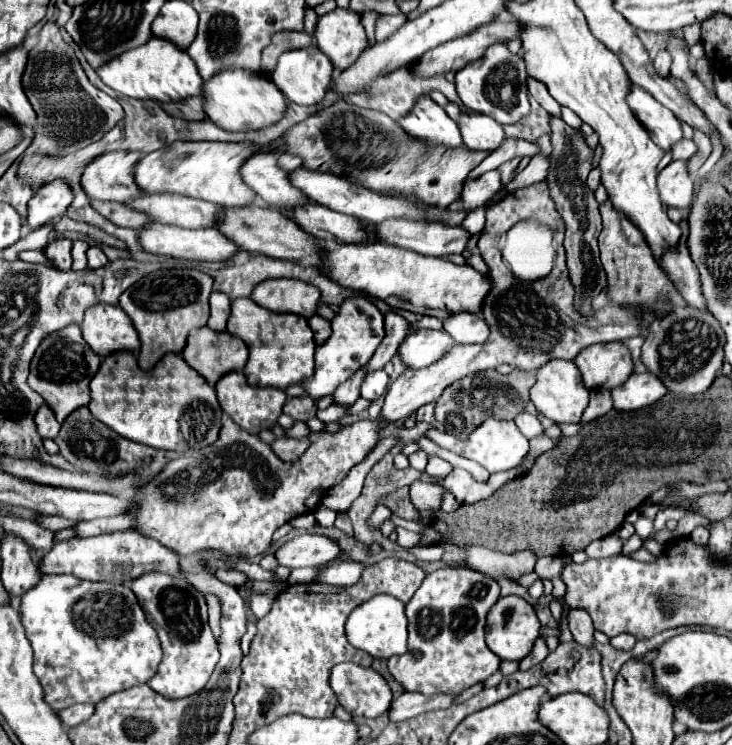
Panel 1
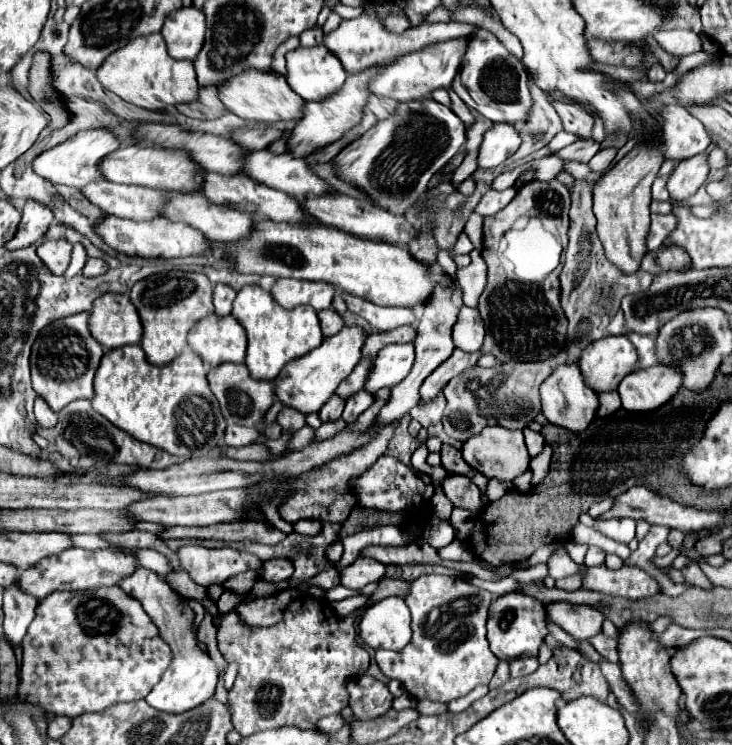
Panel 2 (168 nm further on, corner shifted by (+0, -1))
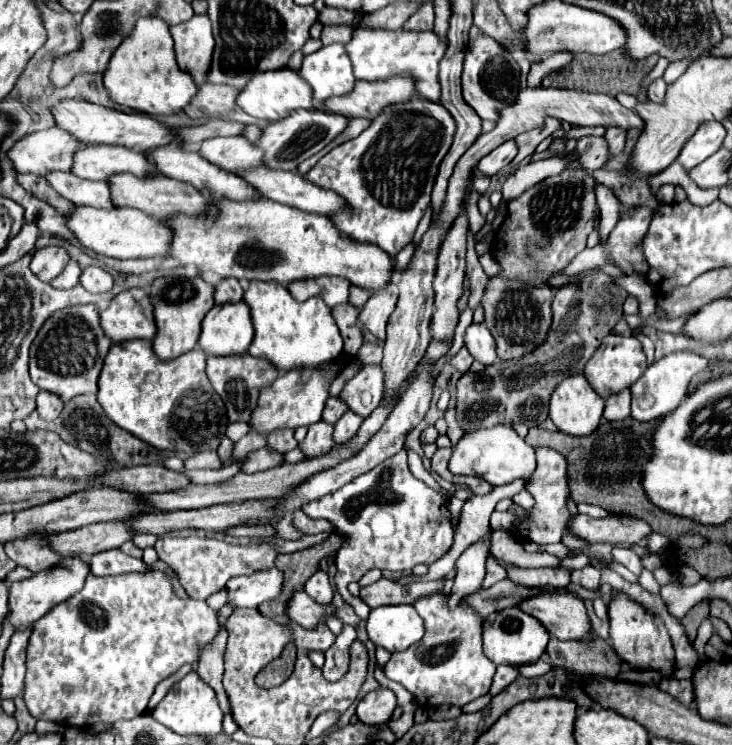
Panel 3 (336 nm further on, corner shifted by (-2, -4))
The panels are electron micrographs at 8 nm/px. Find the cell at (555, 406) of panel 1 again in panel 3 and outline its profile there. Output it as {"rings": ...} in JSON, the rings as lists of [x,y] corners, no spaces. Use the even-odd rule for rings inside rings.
{"rings":[[[583,374],[563,380],[551,396],[549,416],[555,426],[571,436],[587,436],[601,424],[605,400],[589,386]]]}

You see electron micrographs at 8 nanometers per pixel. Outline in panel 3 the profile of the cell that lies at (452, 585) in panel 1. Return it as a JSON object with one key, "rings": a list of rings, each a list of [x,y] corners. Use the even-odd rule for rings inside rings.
{"rings":[[[443,592],[429,596],[427,600],[417,600],[413,606],[425,620],[425,636],[419,644],[391,654],[383,668],[385,676],[409,690],[417,704],[425,704],[421,708],[427,708],[427,704],[465,706],[471,700],[485,696],[495,674],[495,664],[487,660],[481,648],[481,618],[461,604],[455,610],[449,610],[447,596]]]}

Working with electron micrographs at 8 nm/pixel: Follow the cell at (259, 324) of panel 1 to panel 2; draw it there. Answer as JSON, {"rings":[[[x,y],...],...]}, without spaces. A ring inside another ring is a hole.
{"rings":[[[247,285],[237,293],[231,315],[241,323],[247,333],[245,365],[253,379],[273,381],[283,365],[287,365],[291,359],[305,357],[305,353],[313,351],[323,341],[315,309],[303,305],[293,311],[285,311],[271,299],[271,293],[263,291],[257,285]]]}

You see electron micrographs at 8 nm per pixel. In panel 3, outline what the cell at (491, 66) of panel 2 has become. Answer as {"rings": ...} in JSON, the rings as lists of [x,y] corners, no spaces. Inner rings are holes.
{"rings":[[[471,26],[469,32],[469,44],[465,50],[465,62],[463,62],[463,98],[465,102],[483,118],[483,120],[499,120],[499,112],[515,102],[515,96],[519,92],[519,64],[513,60],[513,56],[493,38],[485,36],[477,26]]]}

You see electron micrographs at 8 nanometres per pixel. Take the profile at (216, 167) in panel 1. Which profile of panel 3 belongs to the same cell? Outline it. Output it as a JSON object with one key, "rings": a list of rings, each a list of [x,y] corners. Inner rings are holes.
{"rings":[[[107,144],[83,146],[73,154],[71,172],[79,178],[89,180],[107,180],[111,174],[131,172],[135,176],[155,174],[151,162],[145,154],[131,148],[115,148]]]}

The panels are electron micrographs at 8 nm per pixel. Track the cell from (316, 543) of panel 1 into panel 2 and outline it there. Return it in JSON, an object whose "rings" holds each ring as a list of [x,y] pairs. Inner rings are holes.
{"rings":[[[273,557],[263,561],[261,567],[261,579],[269,581],[269,583],[285,583],[285,579],[289,579],[293,575],[293,561],[287,557]]]}

